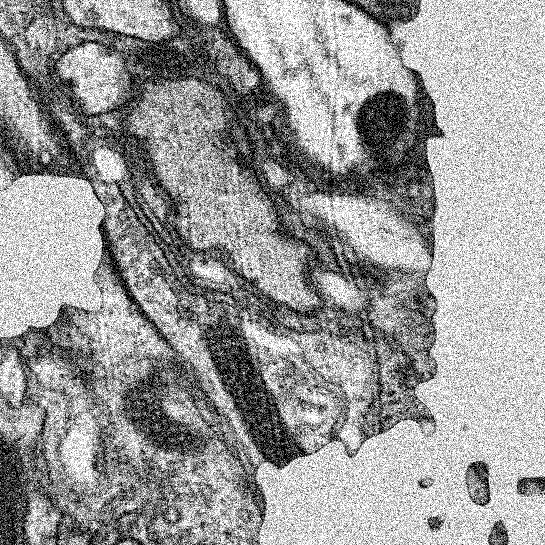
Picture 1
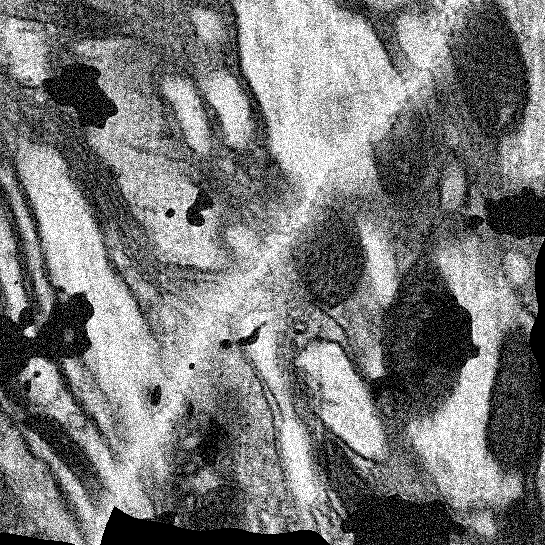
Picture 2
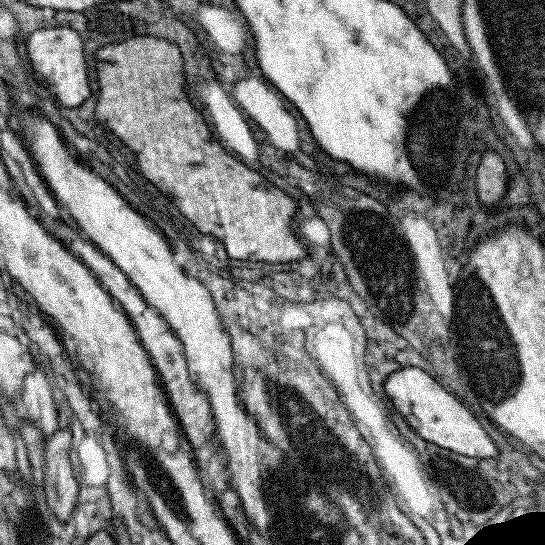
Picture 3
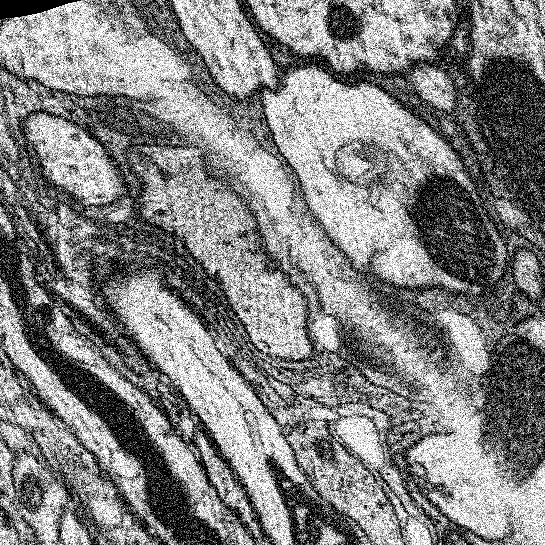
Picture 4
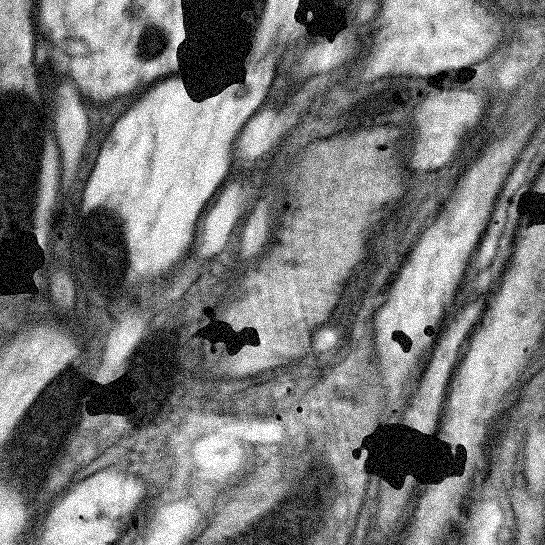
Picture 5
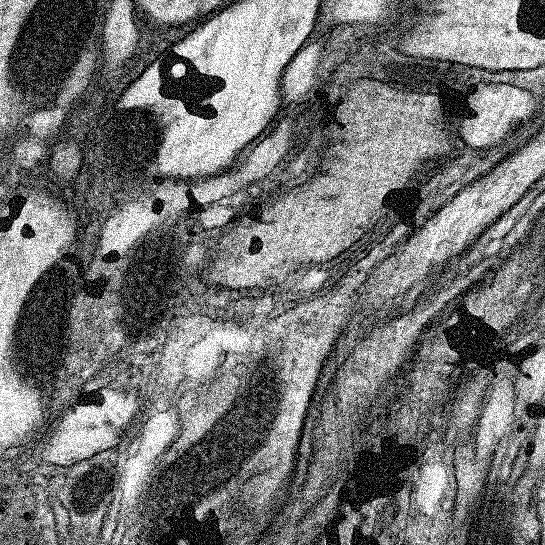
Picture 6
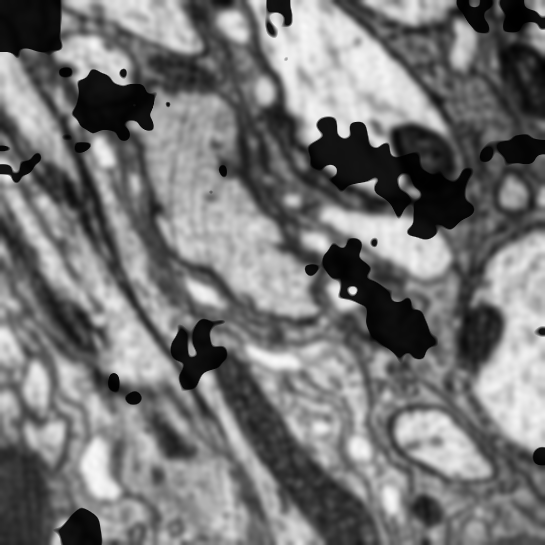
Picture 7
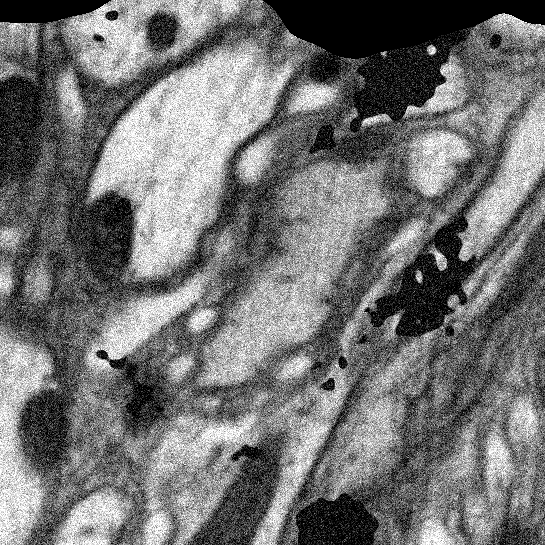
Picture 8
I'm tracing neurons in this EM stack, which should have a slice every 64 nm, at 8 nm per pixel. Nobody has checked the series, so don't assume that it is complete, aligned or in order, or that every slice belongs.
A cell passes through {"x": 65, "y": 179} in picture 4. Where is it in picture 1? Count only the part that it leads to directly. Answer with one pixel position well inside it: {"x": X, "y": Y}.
{"x": 101, "y": 78}

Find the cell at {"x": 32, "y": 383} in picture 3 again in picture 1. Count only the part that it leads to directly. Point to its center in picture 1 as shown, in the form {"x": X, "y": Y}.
{"x": 11, "y": 378}

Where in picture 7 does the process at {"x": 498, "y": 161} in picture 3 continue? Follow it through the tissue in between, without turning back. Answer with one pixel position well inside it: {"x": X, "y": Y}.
{"x": 514, "y": 198}

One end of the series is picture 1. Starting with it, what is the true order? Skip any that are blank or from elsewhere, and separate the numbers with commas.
1, 7, 8, 6, 5, 3, 2, 4

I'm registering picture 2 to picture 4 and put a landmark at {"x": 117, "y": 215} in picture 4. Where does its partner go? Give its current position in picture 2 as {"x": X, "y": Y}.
{"x": 33, "y": 98}

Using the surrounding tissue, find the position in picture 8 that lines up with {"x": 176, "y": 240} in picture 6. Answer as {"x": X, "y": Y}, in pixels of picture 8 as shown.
{"x": 167, "y": 354}

